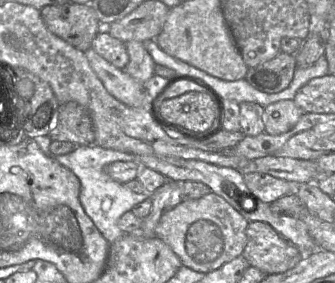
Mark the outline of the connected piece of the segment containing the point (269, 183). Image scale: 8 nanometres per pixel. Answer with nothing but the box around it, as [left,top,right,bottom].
[243,173,295,203]

